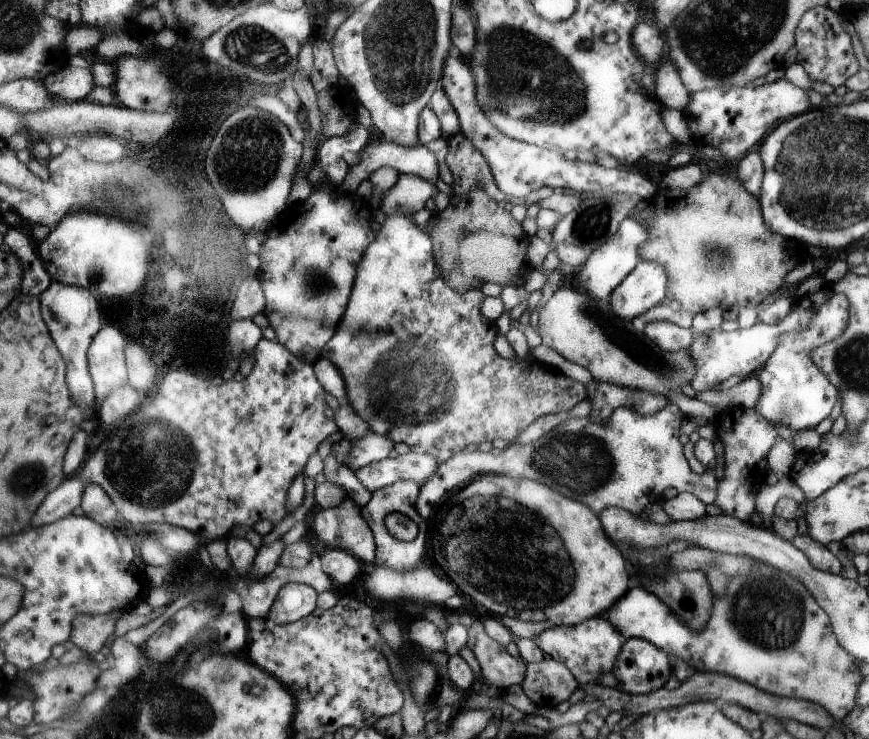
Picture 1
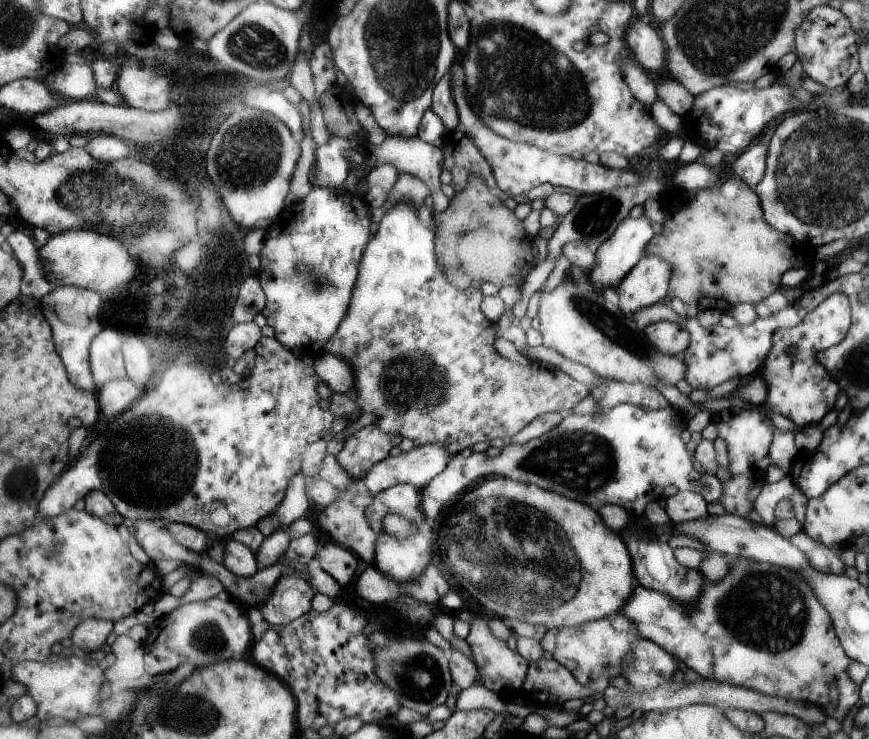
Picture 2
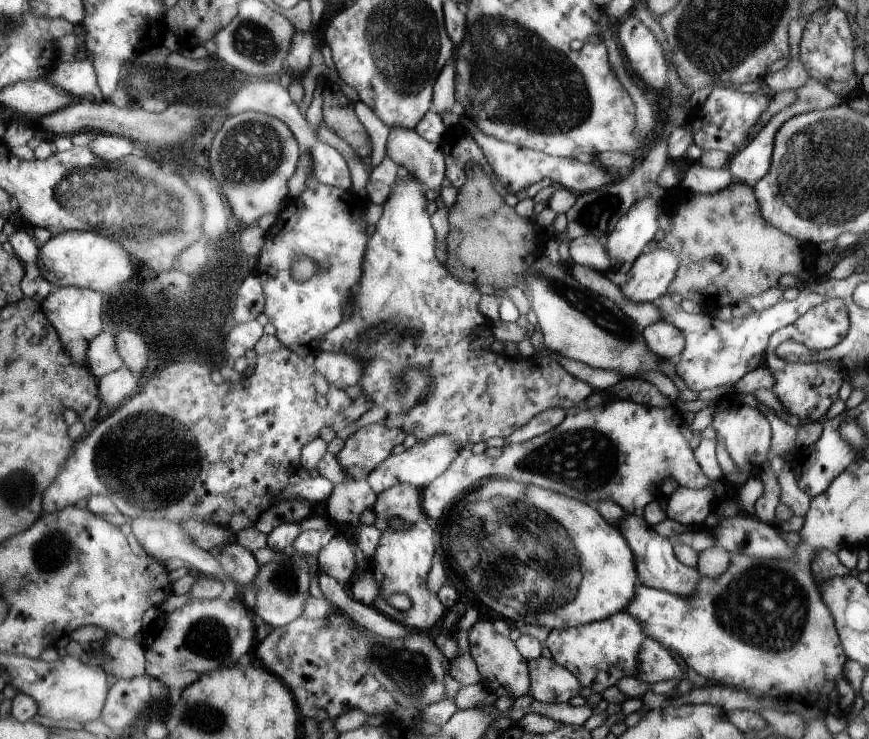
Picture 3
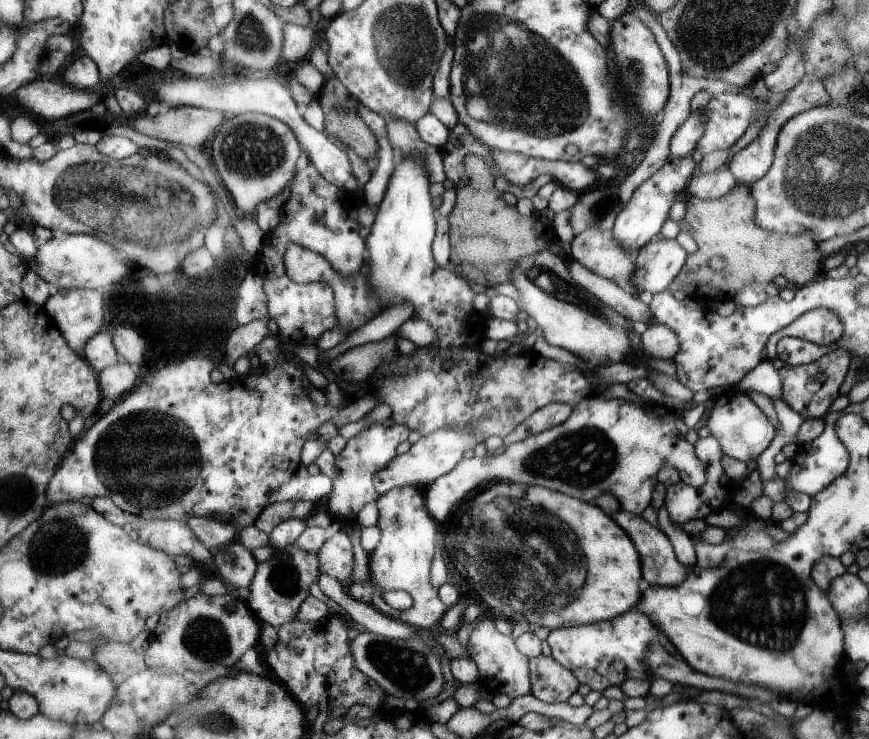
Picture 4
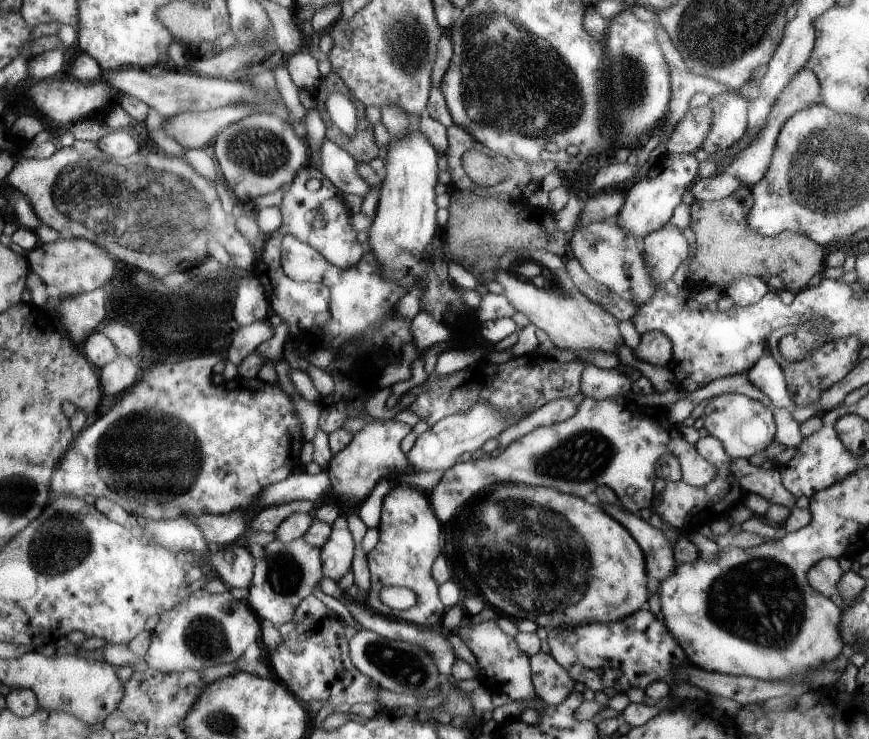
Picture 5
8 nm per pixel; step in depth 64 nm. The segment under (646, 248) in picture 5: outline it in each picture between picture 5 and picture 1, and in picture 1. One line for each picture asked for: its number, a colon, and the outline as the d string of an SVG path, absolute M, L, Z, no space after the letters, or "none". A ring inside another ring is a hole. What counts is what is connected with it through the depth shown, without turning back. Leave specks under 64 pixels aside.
1: M641 260L637 268L609 294L613 312L629 322L639 314L665 302L667 272L661 264Z
2: M645 254L633 270L617 286L617 304L627 316L635 314L639 308L667 302L667 290L671 280L673 264L661 256Z
3: M647 248L643 254L625 268L623 296L635 304L647 304L663 296L675 280L681 266L681 256L667 248Z
4: M661 234L653 236L643 248L639 248L635 252L635 262L637 262L637 270L633 274L633 282L637 286L637 298L643 302L643 304L649 304L651 302L651 296L663 292L669 288L669 284L689 266L689 260L687 260L687 250L685 250L685 244L679 244L675 238L663 238Z

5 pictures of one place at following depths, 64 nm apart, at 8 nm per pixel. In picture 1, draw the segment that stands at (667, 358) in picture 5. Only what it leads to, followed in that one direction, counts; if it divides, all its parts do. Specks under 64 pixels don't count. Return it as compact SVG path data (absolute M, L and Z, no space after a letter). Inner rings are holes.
M703 308L699 314L695 314L689 330L685 330L677 324L671 324L671 322L649 322L647 326L643 326L643 332L661 350L673 354L679 350L687 350L693 344L693 332L715 330L715 328L719 328L721 320L723 320L721 308Z

